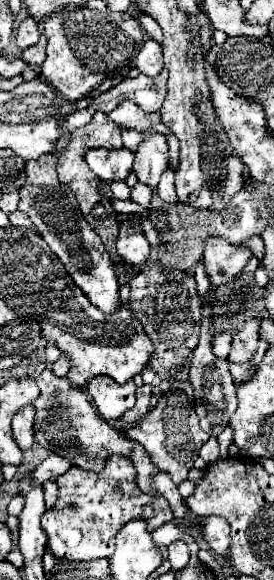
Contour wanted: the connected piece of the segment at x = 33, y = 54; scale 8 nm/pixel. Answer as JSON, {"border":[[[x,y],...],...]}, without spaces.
{"border":[[[41,36],[35,46],[29,46],[27,50],[21,50],[21,60],[25,60],[33,68],[39,68],[45,60],[45,46],[47,46],[45,36]]]}

